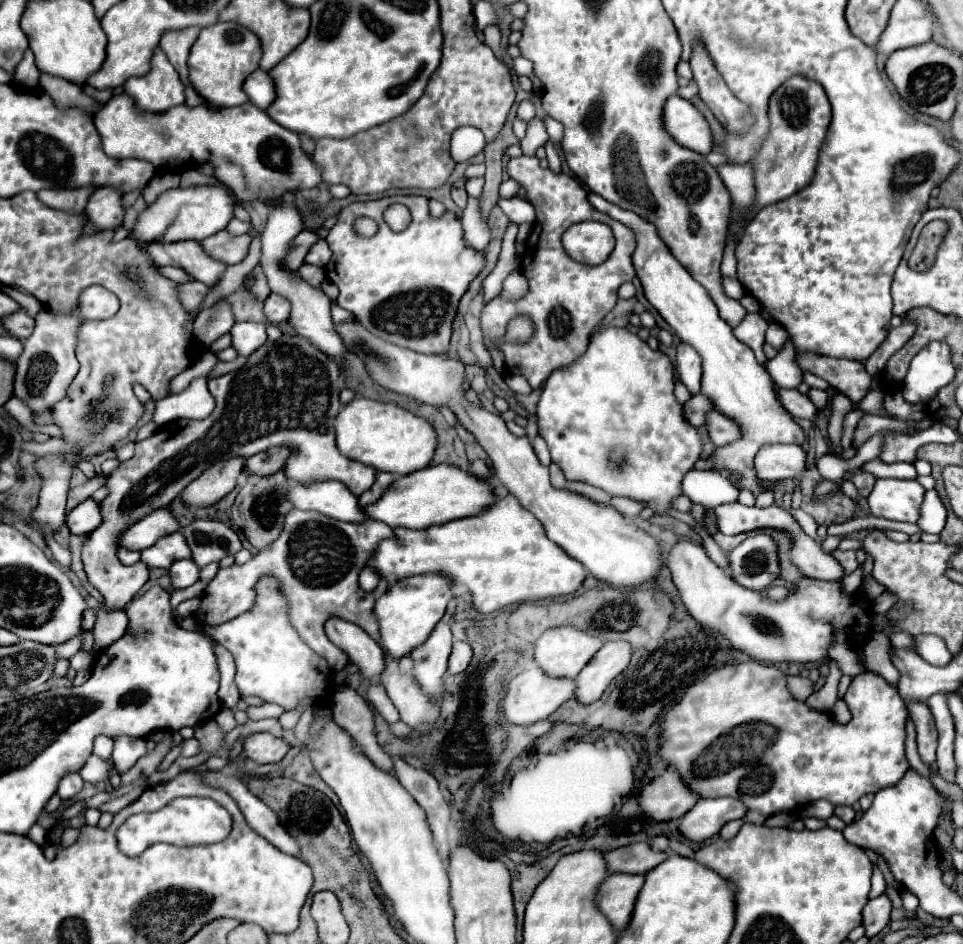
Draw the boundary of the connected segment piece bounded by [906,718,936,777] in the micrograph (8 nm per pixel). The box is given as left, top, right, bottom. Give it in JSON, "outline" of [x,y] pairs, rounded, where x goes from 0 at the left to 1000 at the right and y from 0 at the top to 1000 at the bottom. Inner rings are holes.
{"outline":[[[947,761],[941,763],[941,805],[945,809],[945,814],[949,814],[951,818],[957,818],[958,822],[965,823],[966,819],[972,814],[962,811],[951,794],[951,775],[949,775],[949,765]]]}

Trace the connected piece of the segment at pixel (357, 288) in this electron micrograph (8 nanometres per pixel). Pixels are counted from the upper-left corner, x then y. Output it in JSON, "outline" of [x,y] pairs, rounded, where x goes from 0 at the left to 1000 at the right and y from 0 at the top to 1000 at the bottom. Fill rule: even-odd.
{"outline":[[[401,208],[386,214],[368,214],[351,227],[351,235],[343,244],[339,256],[343,258],[345,273],[339,280],[336,288],[341,297],[345,297],[353,307],[351,322],[363,328],[382,352],[405,364],[436,375],[461,375],[465,371],[476,318],[503,282],[501,267],[494,267],[482,258],[480,237],[471,227],[463,225],[457,231],[447,231],[444,212],[440,208]],[[409,214],[424,218],[428,227],[426,239],[417,246],[407,246],[399,235],[399,222]],[[374,229],[382,229],[393,237],[393,246],[386,252],[378,252],[368,246],[368,233]]]}

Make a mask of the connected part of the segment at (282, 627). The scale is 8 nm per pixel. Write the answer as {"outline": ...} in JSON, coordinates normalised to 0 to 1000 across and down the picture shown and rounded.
{"outline":[[[272,612],[268,617],[268,636],[264,642],[264,648],[255,648],[251,653],[247,653],[245,657],[239,657],[226,665],[212,665],[214,669],[218,669],[218,674],[222,674],[222,678],[226,682],[231,682],[233,686],[237,686],[245,699],[245,727],[249,731],[251,737],[268,737],[276,744],[285,744],[291,746],[295,752],[303,752],[307,750],[312,739],[320,742],[318,752],[314,754],[314,761],[309,763],[309,767],[305,769],[307,780],[314,786],[320,786],[320,769],[324,763],[324,748],[330,744],[341,744],[341,735],[343,735],[343,727],[341,727],[341,718],[343,718],[343,710],[339,699],[334,699],[334,695],[326,695],[326,691],[322,691],[322,686],[318,686],[318,682],[314,682],[314,678],[309,678],[309,672],[305,669],[305,665],[301,665],[301,657],[297,653],[297,636],[293,636],[293,629],[289,627],[289,619],[285,612]]]}

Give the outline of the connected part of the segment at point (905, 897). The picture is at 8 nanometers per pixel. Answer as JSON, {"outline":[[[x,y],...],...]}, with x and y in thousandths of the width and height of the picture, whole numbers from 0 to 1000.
{"outline":[[[939,942],[935,946],[937,952],[938,962],[944,966],[950,966],[954,960],[953,951],[945,946],[943,943]]]}

